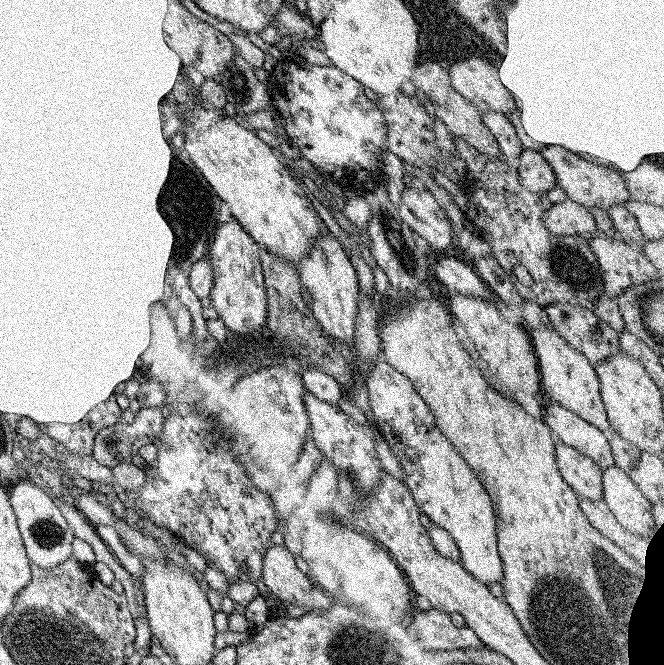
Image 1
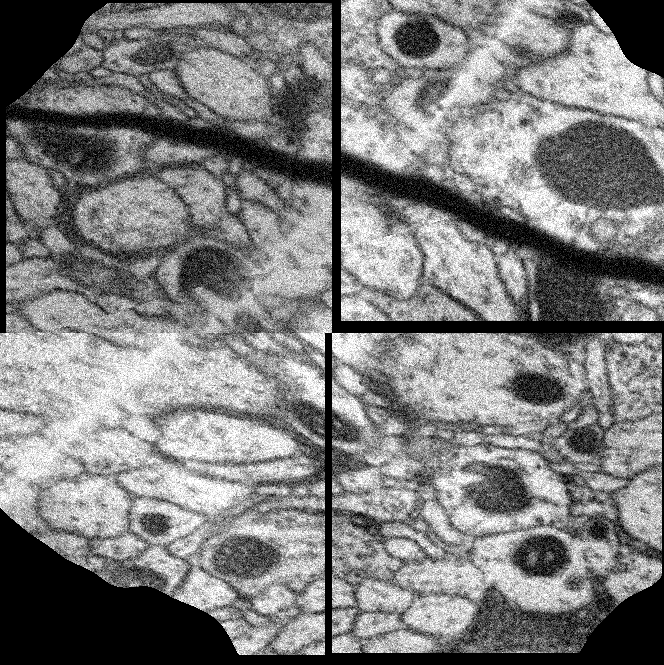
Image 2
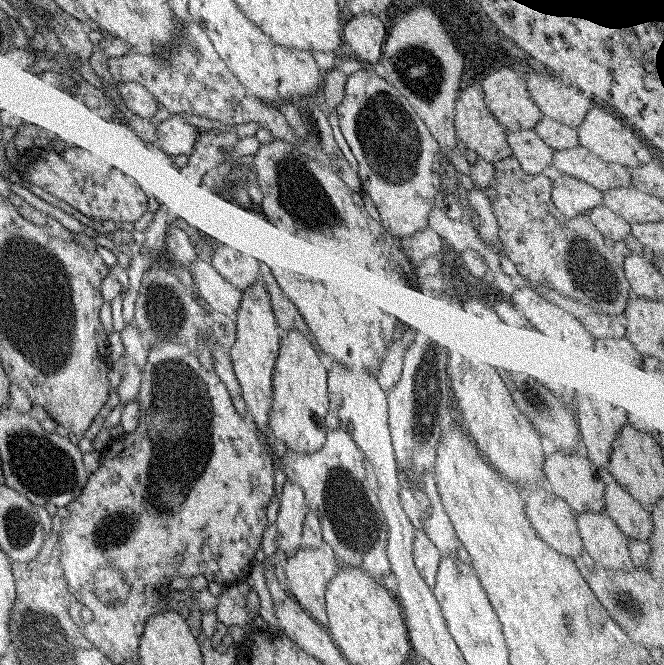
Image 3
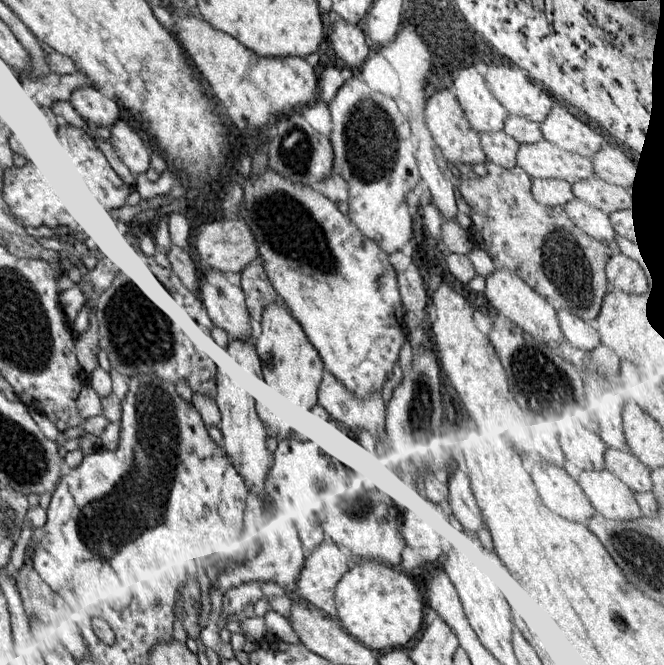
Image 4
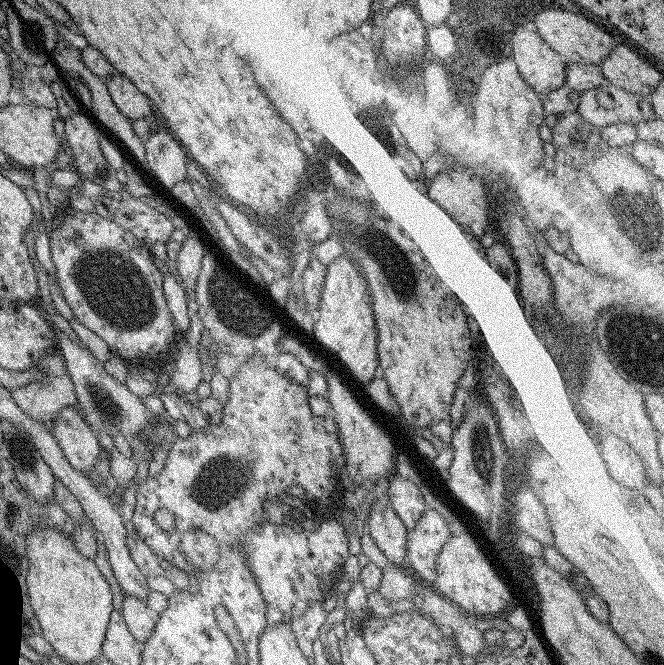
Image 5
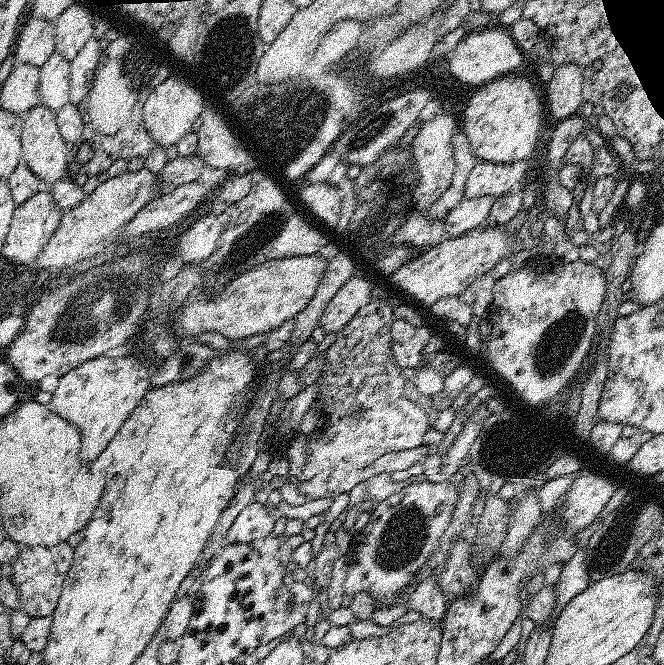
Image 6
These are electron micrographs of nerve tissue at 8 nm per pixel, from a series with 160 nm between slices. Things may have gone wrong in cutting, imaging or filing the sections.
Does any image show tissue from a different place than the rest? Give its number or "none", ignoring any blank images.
none

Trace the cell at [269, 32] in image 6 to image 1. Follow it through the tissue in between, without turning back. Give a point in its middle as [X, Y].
[573, 430]

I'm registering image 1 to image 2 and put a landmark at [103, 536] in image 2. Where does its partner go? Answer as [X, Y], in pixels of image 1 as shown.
[645, 379]

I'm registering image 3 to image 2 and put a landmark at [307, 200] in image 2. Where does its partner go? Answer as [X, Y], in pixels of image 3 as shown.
[257, 471]

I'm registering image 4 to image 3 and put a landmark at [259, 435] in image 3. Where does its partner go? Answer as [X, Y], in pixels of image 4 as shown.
[233, 441]

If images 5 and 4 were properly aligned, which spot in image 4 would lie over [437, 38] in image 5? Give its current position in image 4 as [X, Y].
[384, 76]

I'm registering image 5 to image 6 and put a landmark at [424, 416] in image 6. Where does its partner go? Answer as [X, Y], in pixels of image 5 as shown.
[219, 379]

